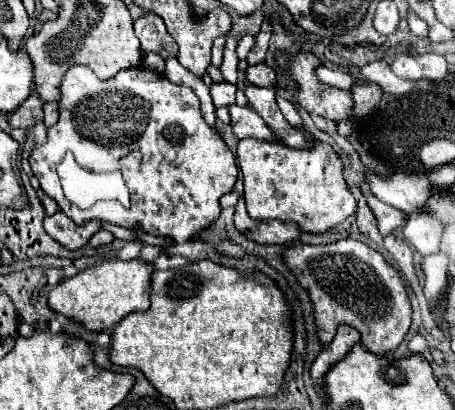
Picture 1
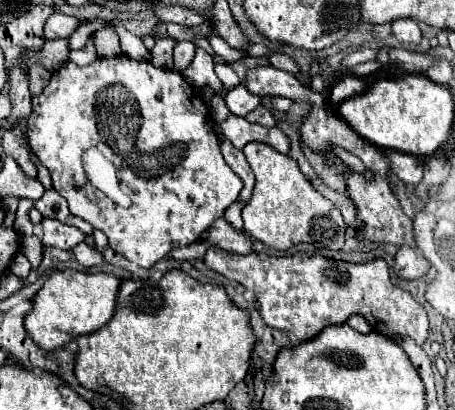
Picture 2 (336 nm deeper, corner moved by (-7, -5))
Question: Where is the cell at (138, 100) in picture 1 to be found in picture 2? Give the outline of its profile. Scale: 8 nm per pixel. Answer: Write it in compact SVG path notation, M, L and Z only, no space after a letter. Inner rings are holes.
M119 54L113 58L97 58L87 66L65 62L55 70L43 92L33 96L33 114L27 118L27 138L37 158L51 172L53 188L69 202L71 214L103 230L109 238L109 246L117 254L123 254L137 266L151 268L173 248L189 246L201 238L203 230L207 230L215 218L223 216L243 188L243 180L231 174L231 168L223 160L219 140L207 120L209 108L205 100L183 76L167 68L157 68L149 60L133 60ZM87 148L97 148L113 162L119 186L131 200L127 208L117 206L91 184L81 162Z

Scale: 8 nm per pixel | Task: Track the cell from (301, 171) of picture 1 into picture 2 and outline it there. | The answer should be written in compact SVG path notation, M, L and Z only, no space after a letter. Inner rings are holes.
M249 142L245 158L255 174L253 196L243 208L243 230L249 238L275 250L287 250L293 244L323 244L325 250L341 250L345 242L345 222L341 212L323 198L301 174L297 162L287 154L263 142Z

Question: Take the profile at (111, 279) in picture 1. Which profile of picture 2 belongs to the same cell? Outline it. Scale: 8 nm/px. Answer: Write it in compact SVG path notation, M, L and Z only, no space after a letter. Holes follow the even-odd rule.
M55 270L45 280L41 290L33 298L33 308L25 316L25 330L35 346L43 350L55 350L81 334L91 334L105 326L115 310L115 296L121 280L103 272L79 272L79 270Z

